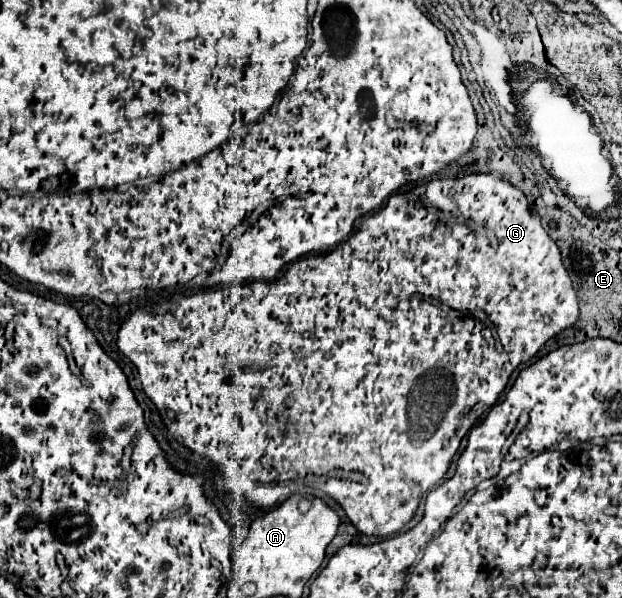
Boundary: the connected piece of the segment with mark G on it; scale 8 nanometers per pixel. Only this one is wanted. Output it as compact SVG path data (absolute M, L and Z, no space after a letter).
M469 174L461 178L433 178L409 192L393 194L379 212L361 220L359 230L349 236L349 240L327 254L297 260L275 280L251 280L191 296L173 296L163 304L137 308L121 324L117 348L137 366L143 392L157 406L171 436L187 450L211 460L223 472L218 488L231 496L235 506L242 508L247 502L249 506L268 509L281 498L291 496L295 484L309 476L327 476L335 470L361 472L367 478L365 484L329 478L323 484L324 493L341 504L347 518L361 534L391 536L415 516L423 494L447 474L461 440L473 424L495 406L513 370L531 360L549 338L571 328L577 318L577 294L561 262L559 246L541 226L541 218L525 194L503 178Z

